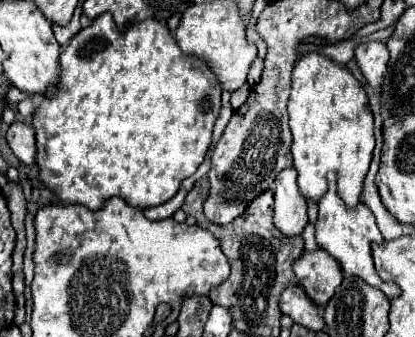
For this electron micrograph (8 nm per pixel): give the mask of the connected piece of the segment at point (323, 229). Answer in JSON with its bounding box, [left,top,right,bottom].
[315,172,399,298]

